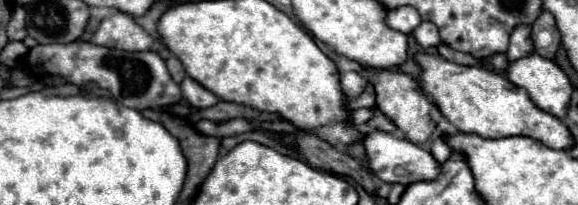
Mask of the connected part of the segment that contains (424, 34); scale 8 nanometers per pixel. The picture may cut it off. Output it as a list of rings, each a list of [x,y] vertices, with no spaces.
[[[423,21],[421,25],[419,25],[419,29],[415,29],[415,39],[417,39],[417,43],[421,45],[421,47],[437,47],[439,43],[441,43],[441,39],[439,39],[439,29],[431,23],[431,21]]]

